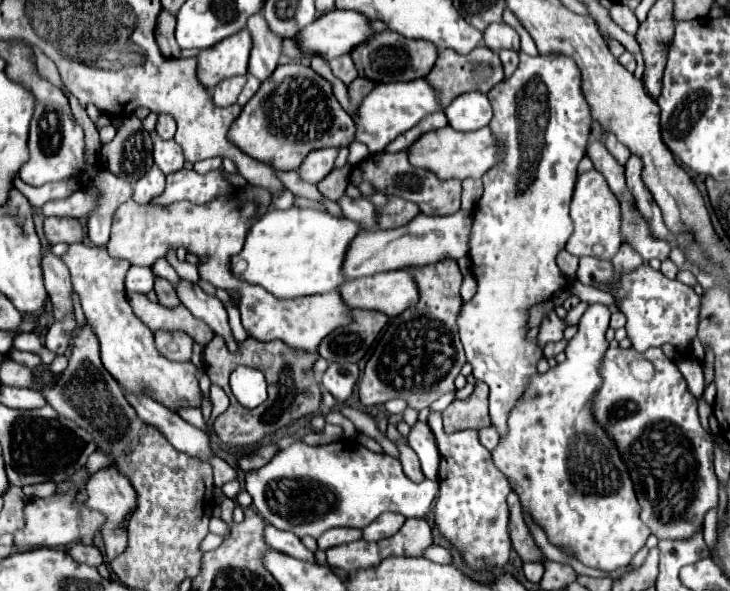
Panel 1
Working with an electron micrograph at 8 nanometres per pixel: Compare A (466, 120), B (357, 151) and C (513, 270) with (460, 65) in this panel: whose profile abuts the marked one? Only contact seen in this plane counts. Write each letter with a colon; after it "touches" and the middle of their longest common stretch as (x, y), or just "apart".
A: touches (462, 94)
B: apart
C: touches (493, 85)

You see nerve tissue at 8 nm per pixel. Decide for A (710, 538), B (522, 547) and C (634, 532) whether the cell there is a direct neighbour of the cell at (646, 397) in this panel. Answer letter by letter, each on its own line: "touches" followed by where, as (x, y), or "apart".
A: touches (705, 515)
B: apart
C: touches (617, 447)

